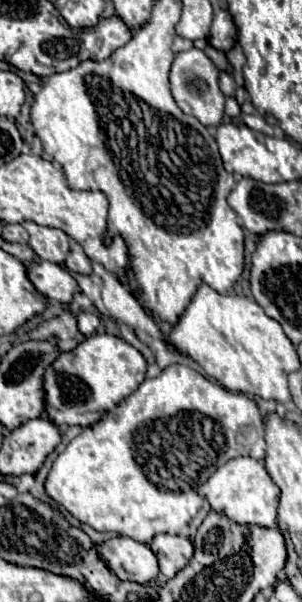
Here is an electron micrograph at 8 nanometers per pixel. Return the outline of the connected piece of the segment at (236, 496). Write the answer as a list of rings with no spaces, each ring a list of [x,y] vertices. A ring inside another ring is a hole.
[[[235,457],[235,459],[227,461],[197,491],[199,491],[199,495],[203,495],[209,501],[213,511],[225,513],[229,519],[233,519],[241,525],[243,523],[261,525],[261,527],[277,525],[277,507],[279,507],[281,489],[277,489],[277,485],[269,477],[265,465],[253,457]]]

